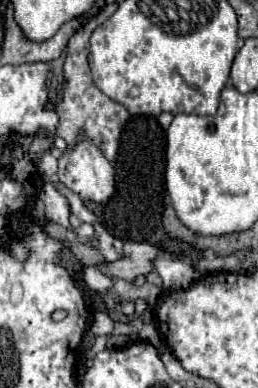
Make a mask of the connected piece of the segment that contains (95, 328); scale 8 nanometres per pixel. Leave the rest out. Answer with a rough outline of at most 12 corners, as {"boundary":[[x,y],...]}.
{"boundary":[[93,314],[89,330],[95,336],[111,334],[113,320]]}

